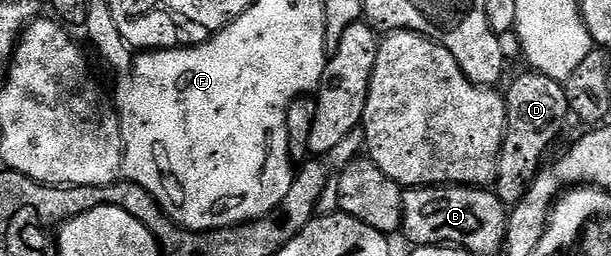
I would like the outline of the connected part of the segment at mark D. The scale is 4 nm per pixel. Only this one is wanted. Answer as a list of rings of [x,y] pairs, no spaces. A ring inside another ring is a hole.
[[[525,70],[525,73],[510,86],[509,92],[504,93],[504,98],[507,106],[507,130],[505,131],[505,141],[501,147],[501,157],[497,160],[495,191],[502,204],[512,206],[518,204],[527,194],[531,182],[543,167],[541,159],[548,154],[549,147],[556,142],[557,135],[564,130],[565,119],[570,119],[571,113],[564,83],[555,78],[547,78],[542,72]]]

